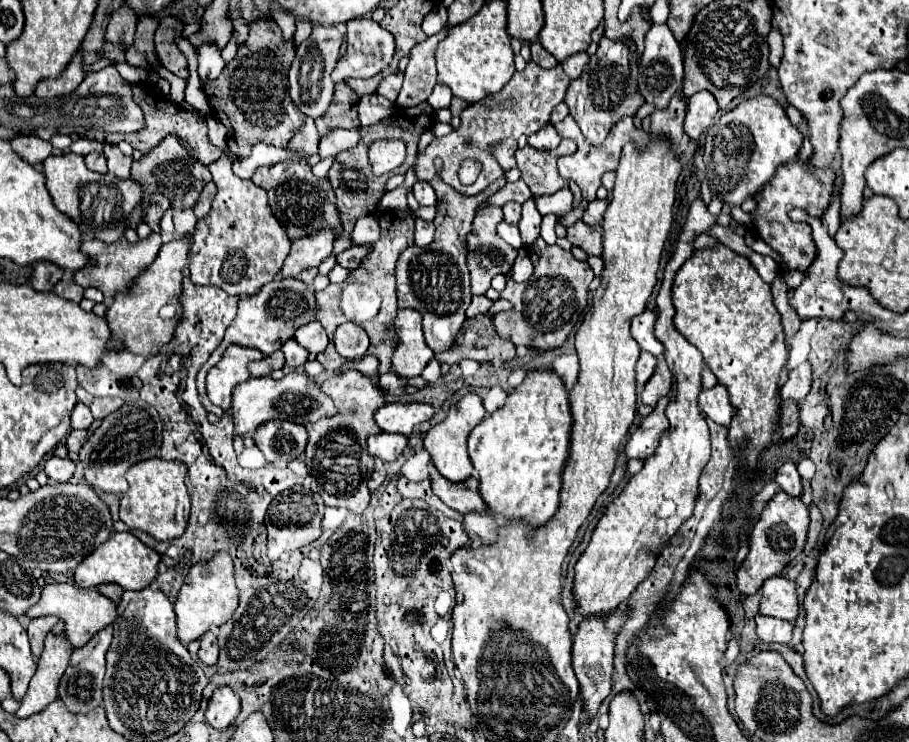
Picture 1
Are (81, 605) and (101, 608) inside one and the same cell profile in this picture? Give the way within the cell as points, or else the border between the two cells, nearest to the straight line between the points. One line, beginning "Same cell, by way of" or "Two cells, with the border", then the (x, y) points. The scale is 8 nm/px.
Same cell, by way of (91, 607)

